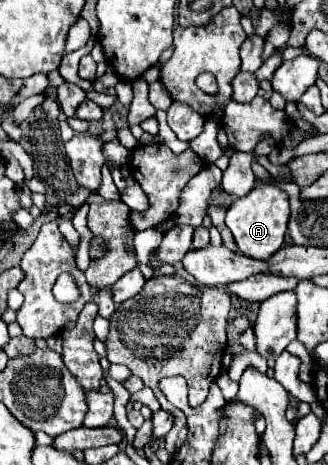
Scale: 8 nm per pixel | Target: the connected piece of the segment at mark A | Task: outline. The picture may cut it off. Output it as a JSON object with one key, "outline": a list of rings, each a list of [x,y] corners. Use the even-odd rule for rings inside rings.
{"outline":[[[259,184],[245,197],[233,201],[227,209],[227,227],[231,229],[239,251],[253,259],[269,259],[275,251],[281,249],[287,233],[287,221],[290,218],[290,205],[287,193],[272,184]]]}

